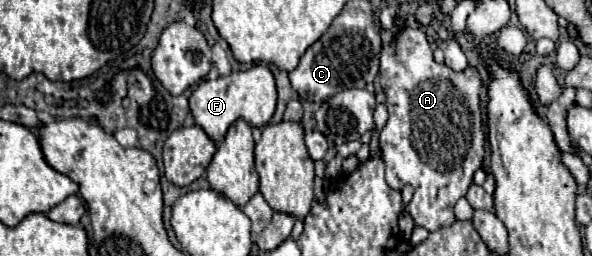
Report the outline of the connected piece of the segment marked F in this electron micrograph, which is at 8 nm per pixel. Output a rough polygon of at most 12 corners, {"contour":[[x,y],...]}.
{"contour":[[266,66],[202,80],[194,122],[218,144],[236,120],[270,122],[276,84]]}

